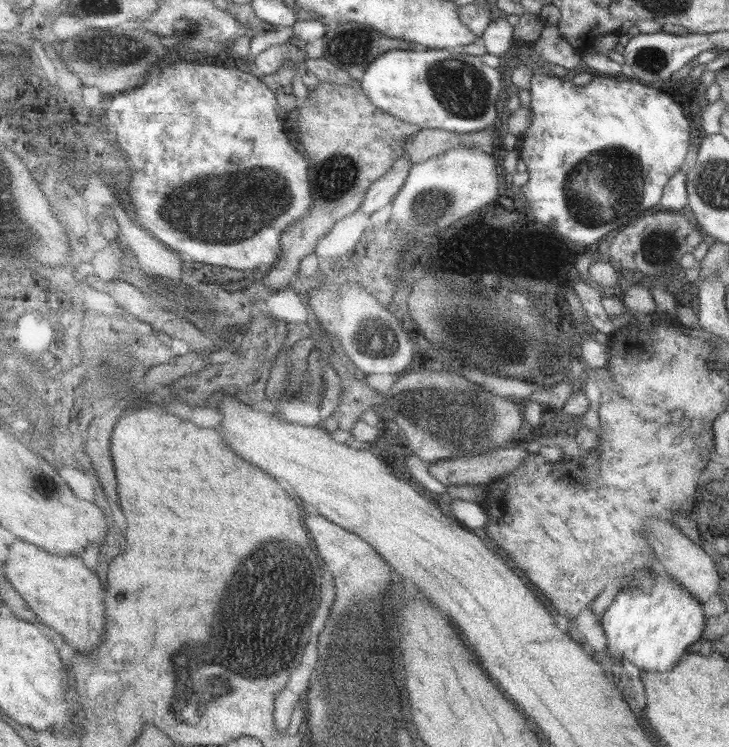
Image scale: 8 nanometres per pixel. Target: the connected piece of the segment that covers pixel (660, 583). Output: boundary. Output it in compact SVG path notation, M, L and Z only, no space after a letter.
M651 570L650 573L653 578L651 591L641 592L637 583L621 588L602 614L600 625L607 639L606 656L610 656L613 663L621 664L625 659L639 671L667 672L699 639L705 617L701 603L677 581L667 574Z

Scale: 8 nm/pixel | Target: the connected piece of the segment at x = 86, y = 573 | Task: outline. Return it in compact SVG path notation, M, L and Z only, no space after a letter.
M23 539L11 543L9 550L9 559L5 565L6 578L17 588L37 621L61 632L64 642L79 648L81 652L99 646L105 634L107 604L103 600L103 590L106 588L99 576L85 566L83 557L53 554Z

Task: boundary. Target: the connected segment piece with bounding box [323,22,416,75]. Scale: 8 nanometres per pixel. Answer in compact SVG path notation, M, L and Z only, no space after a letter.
M341 22L337 28L328 29L326 36L327 39L323 40L325 50L327 50L327 60L337 64L339 68L348 69L351 74L361 74L366 71L368 66L375 62L381 54L389 52L389 50L411 50L415 48L414 42L407 42L407 40L397 40L397 38L389 38L385 33L374 29L373 27L356 22Z

